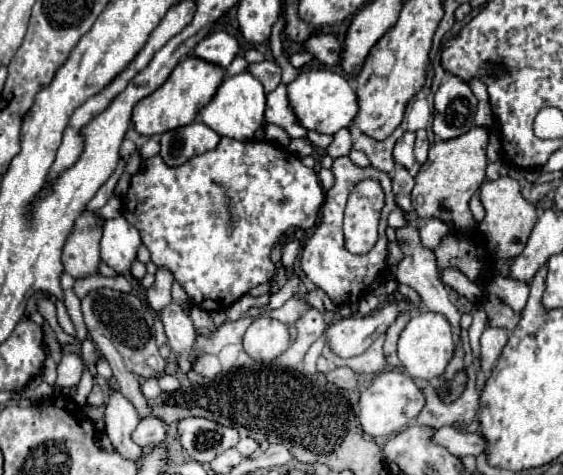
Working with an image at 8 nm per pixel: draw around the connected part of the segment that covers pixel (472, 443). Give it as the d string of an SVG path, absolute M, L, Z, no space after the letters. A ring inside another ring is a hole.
M440 427L434 433L434 441L446 447L456 457L480 455L486 451L486 439L480 433L464 433L454 427Z

